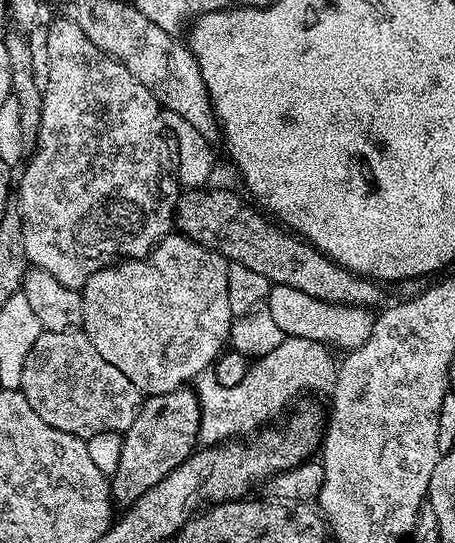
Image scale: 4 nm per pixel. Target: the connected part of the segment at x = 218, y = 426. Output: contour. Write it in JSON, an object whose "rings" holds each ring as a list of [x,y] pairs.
{"rings":[[[290,335],[276,349],[257,358],[249,366],[246,377],[238,381],[238,385],[218,385],[218,381],[210,373],[196,376],[194,390],[200,402],[199,442],[204,445],[220,445],[233,437],[251,436],[255,427],[263,428],[273,422],[271,419],[275,415],[283,416],[284,406],[303,387],[308,391],[327,392],[336,381],[338,366],[331,354],[333,352],[323,343]]]}

